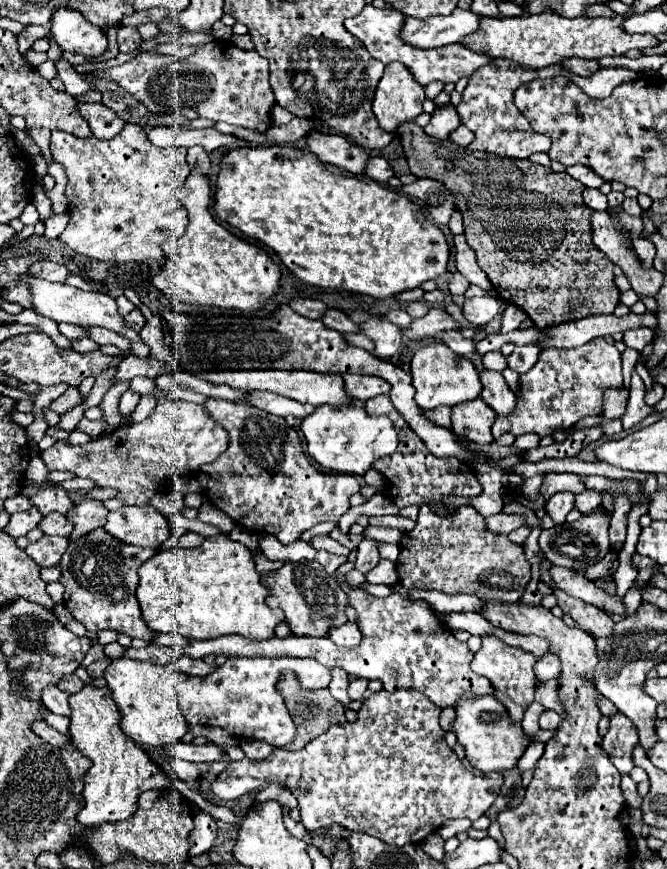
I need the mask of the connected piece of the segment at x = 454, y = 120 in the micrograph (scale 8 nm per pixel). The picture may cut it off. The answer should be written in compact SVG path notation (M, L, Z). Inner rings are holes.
M452 103L448 105L442 105L442 107L436 107L434 113L432 113L432 119L430 123L424 127L424 131L432 137L438 137L438 139L448 139L448 133L452 133L452 129L456 129L460 125L460 117L458 117L458 111Z

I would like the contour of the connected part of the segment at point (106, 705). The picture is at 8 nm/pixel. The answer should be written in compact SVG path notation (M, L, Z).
M86 685L82 691L72 695L70 709L72 745L92 761L90 769L84 773L84 809L76 817L80 827L90 829L100 823L130 819L138 809L138 799L144 791L164 789L170 785L166 775L148 759L148 755L122 733L120 713L108 687L98 689Z

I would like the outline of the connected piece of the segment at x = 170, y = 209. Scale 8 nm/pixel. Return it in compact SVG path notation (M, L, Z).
M126 123L126 127L110 141L100 141L96 137L80 139L64 131L54 131L50 137L50 151L54 161L58 161L68 177L66 199L70 211L70 223L62 231L60 241L80 255L88 255L98 261L146 261L160 259L160 243L168 237L180 237L186 229L186 209L174 199L174 191L180 189L190 173L184 147L156 147L148 141L146 131L140 125Z

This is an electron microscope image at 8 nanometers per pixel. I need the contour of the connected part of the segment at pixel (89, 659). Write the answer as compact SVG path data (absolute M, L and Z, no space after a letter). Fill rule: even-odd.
M95 644L89 651L86 653L81 665L87 667L90 664L94 663L97 660L105 658L104 648L100 644Z

